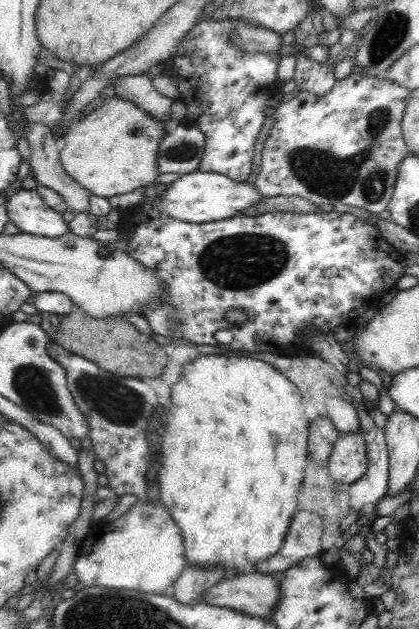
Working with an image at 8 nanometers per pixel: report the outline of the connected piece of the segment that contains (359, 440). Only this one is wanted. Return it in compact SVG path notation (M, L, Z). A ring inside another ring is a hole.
M361 434L340 435L328 460L331 478L342 486L357 482L368 467L366 442Z

